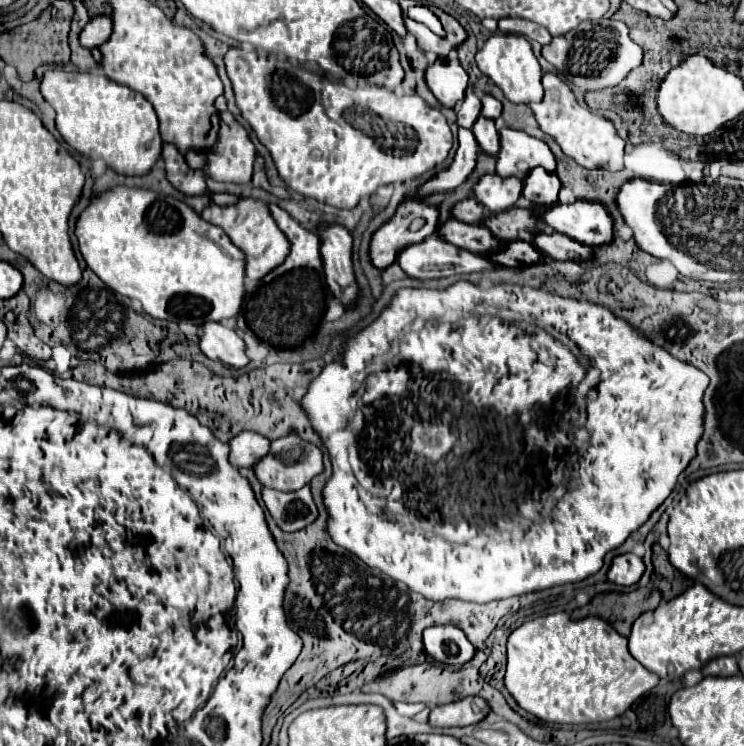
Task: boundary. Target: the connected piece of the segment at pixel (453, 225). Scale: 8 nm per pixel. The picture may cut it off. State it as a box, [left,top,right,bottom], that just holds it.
[438,220,502,254]

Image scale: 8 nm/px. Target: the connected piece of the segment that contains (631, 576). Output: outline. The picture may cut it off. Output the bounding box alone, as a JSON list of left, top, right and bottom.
[608,554,644,586]

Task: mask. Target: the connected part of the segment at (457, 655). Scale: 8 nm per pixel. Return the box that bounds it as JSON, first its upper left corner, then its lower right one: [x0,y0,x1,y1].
[422,624,476,666]

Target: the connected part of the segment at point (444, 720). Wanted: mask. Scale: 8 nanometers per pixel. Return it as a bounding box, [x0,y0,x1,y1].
[430,696,490,728]

